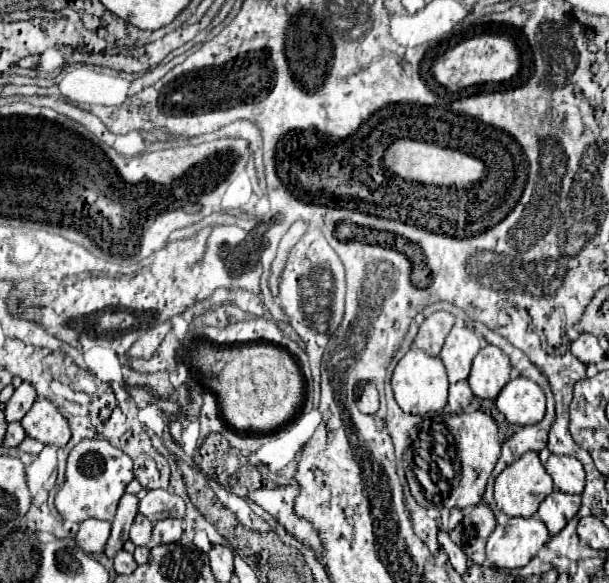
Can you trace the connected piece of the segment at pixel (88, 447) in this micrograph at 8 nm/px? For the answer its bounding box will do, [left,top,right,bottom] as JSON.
[56,439,134,533]

